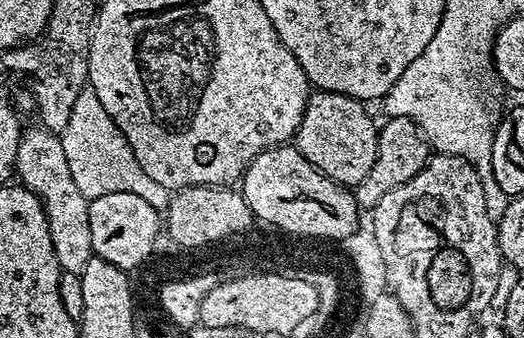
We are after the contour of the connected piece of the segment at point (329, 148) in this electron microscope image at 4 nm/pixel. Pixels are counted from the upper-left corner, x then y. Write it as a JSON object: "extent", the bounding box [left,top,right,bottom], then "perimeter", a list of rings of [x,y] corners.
{"extent":[295,91,378,186],"perimeter":[[[314,91],[297,127],[295,146],[327,178],[342,186],[356,186],[371,174],[377,157],[378,125],[373,125],[362,101],[338,92]]]}

